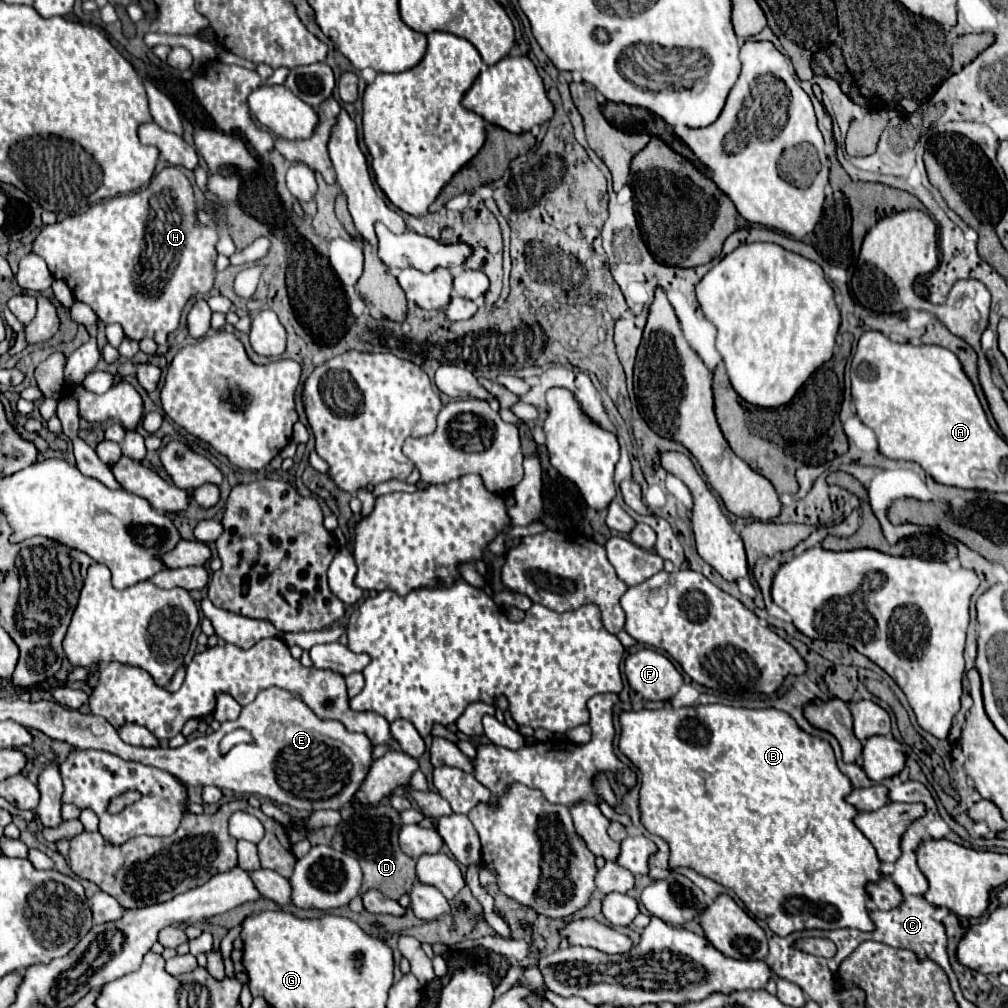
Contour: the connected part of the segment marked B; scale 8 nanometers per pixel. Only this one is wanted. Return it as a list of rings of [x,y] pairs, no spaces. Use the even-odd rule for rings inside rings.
[[[707,704],[707,706],[685,706],[685,708],[671,708],[671,710],[639,710],[639,712],[623,712],[621,714],[621,738],[619,738],[619,750],[643,772],[643,780],[641,780],[641,822],[643,826],[651,832],[651,834],[657,834],[661,836],[669,848],[671,848],[671,858],[669,858],[669,866],[671,868],[679,868],[679,866],[685,866],[685,868],[691,868],[695,870],[697,874],[705,876],[705,878],[711,878],[715,880],[717,884],[725,886],[725,888],[731,888],[739,898],[741,902],[745,904],[745,908],[755,916],[755,918],[761,918],[763,922],[769,924],[769,928],[777,934],[777,936],[787,936],[791,932],[799,932],[799,930],[837,930],[837,928],[857,928],[861,932],[873,932],[875,930],[875,924],[869,916],[869,908],[867,908],[867,900],[869,900],[869,894],[865,892],[865,884],[871,884],[871,882],[879,882],[881,880],[881,860],[877,858],[871,842],[861,834],[861,830],[857,830],[855,826],[855,816],[859,814],[859,810],[855,806],[851,806],[845,798],[849,796],[849,792],[853,790],[849,778],[845,774],[839,772],[837,764],[835,764],[835,756],[833,756],[833,750],[829,746],[827,740],[819,738],[819,736],[813,736],[813,734],[807,734],[805,730],[801,730],[797,726],[797,722],[787,714],[787,712],[781,712],[781,710],[775,710],[775,708],[767,708],[767,710],[749,710],[749,708],[733,708],[733,706],[723,706],[723,704]]]

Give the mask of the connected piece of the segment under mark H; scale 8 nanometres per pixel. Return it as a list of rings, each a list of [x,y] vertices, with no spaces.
[[[167,166],[139,192],[99,202],[85,214],[69,216],[63,222],[45,226],[33,242],[33,252],[47,262],[49,272],[55,278],[67,282],[77,302],[83,302],[97,312],[101,322],[121,324],[125,336],[137,342],[143,338],[165,342],[165,336],[177,326],[161,324],[179,324],[181,312],[191,298],[191,286],[213,286],[219,226],[211,220],[213,216],[197,204],[193,186],[185,174],[175,166]]]

